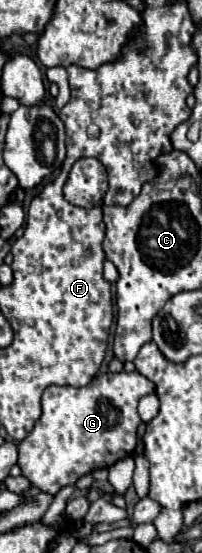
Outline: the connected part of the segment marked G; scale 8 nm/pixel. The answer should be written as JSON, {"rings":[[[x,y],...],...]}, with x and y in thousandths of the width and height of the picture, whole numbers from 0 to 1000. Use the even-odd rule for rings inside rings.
{"rings":[[[688,673],[490,676],[431,698],[401,698],[401,702],[243,698],[203,720],[203,734],[213,734],[203,756],[183,759],[144,788],[94,803],[104,857],[193,886],[272,897],[312,879],[361,875],[381,864],[480,846],[540,846],[579,832],[649,825],[678,803],[678,774],[698,767],[698,756],[678,749],[678,727],[698,716],[728,716],[757,709],[767,709],[767,694],[728,687],[718,680],[698,680]]]}

